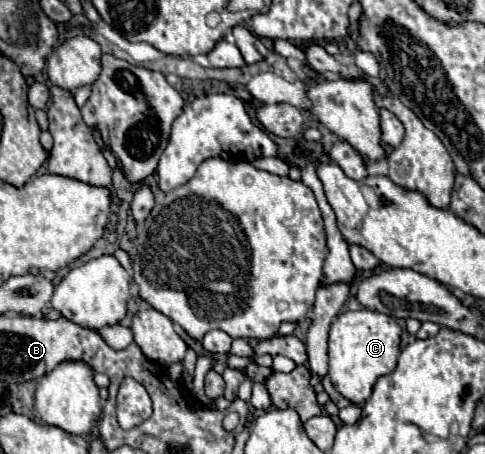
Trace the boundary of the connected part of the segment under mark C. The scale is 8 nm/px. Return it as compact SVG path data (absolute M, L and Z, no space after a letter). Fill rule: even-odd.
M358 309L340 313L332 321L328 339L328 375L334 383L334 389L350 403L362 405L370 397L376 379L396 369L396 359L400 353L400 335L402 327L396 323L396 319L378 311Z

